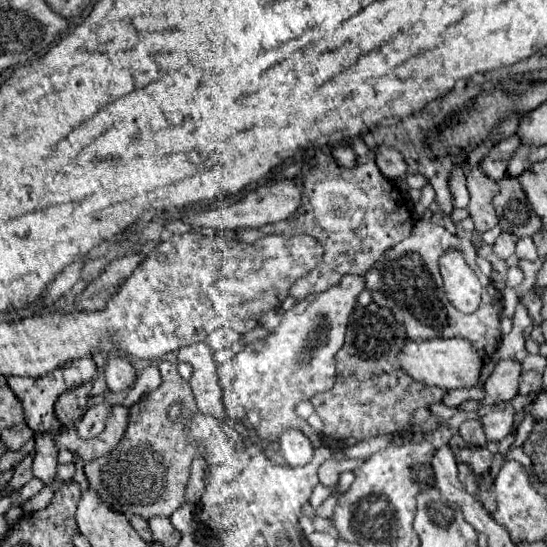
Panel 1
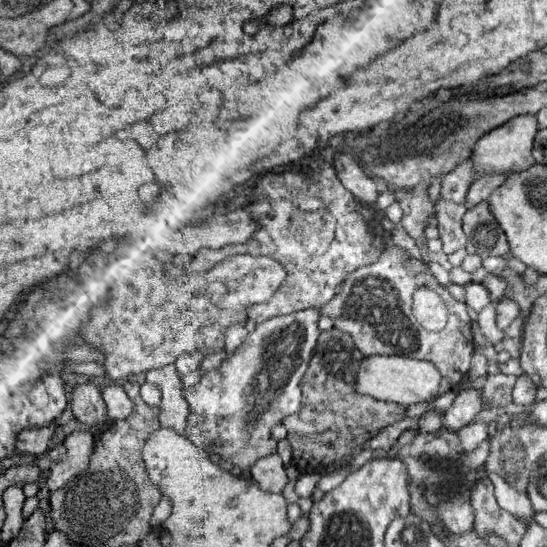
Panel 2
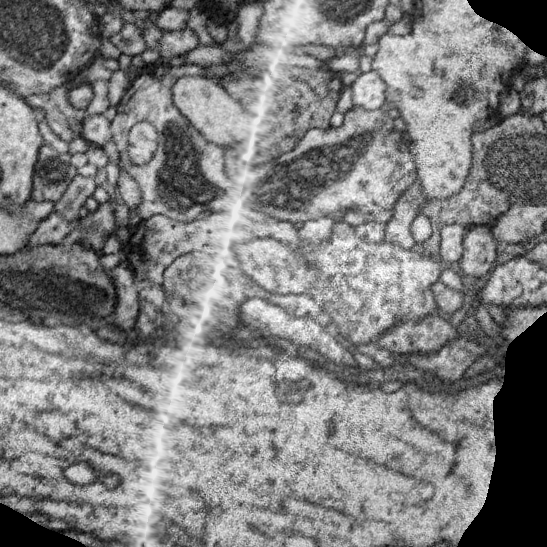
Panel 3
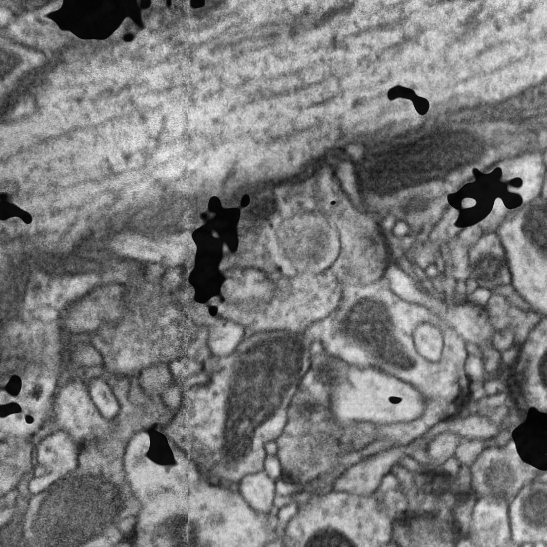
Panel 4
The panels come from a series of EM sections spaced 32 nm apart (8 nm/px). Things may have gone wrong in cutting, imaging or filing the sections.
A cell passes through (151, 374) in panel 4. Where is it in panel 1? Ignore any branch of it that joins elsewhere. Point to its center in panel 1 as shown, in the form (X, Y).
(208, 390)

